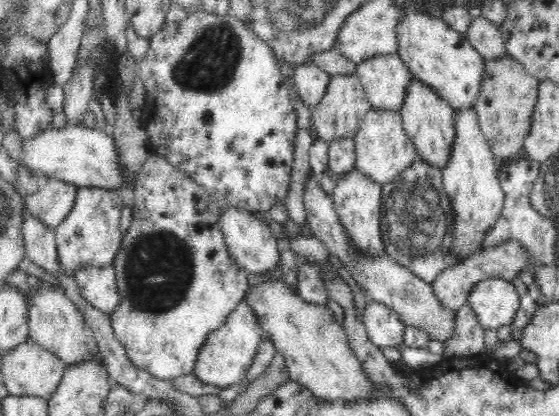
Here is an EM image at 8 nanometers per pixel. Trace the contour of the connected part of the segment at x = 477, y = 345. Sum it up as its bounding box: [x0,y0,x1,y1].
[444,304,484,358]

